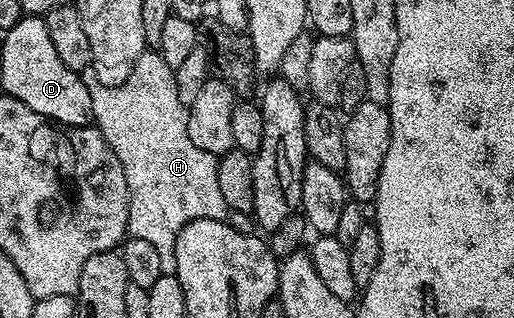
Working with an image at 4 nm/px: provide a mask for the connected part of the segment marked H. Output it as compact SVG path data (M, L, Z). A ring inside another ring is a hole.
M145 49L131 64L124 83L111 87L100 83L95 70L83 72L82 78L90 93L90 105L94 126L106 137L114 157L122 165L122 173L128 186L128 235L133 239L154 245L162 260L162 275L176 274L176 238L187 223L195 219L224 219L229 214L226 201L222 201L222 189L218 189L217 156L206 153L190 141L186 104L178 97L176 72L162 61L159 50Z

